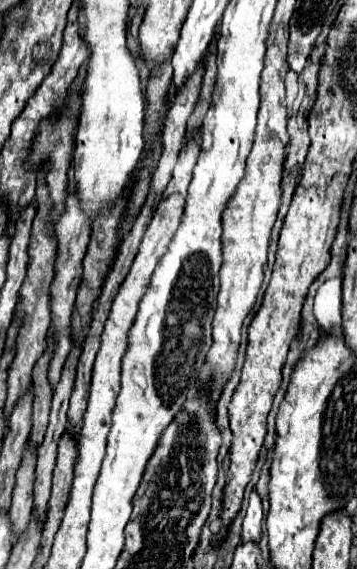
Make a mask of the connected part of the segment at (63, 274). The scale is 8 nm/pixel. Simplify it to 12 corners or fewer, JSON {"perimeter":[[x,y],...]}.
{"perimeter":[[77,197],[55,223],[59,253],[51,283],[55,357],[51,387],[71,351],[69,335],[89,223]]}

